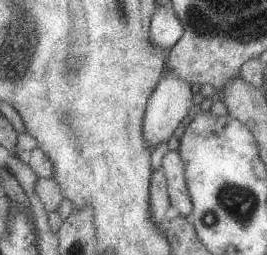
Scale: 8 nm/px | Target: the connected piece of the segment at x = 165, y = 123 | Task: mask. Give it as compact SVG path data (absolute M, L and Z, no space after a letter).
M172 72L161 78L150 95L143 120L143 137L153 152L184 124L195 108L193 90L189 82L175 77Z

